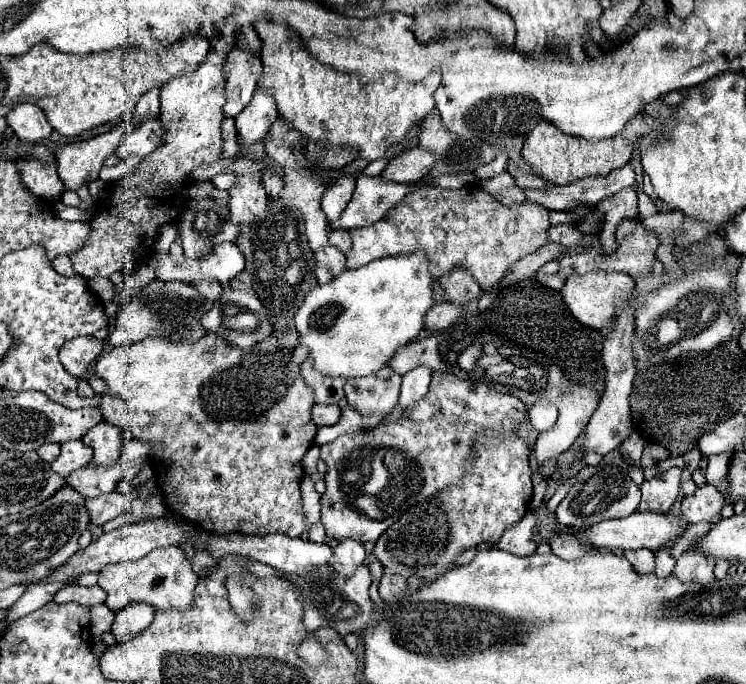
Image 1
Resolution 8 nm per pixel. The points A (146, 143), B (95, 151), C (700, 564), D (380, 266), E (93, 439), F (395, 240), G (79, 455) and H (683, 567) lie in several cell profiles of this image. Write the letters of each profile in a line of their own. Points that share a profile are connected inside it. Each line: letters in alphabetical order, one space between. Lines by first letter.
A
B
C H
D
E
F
G

